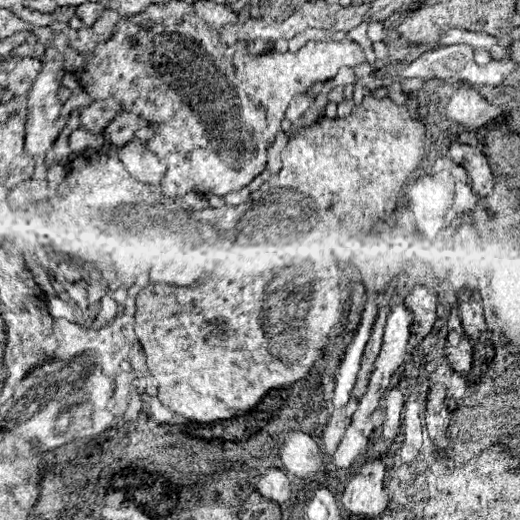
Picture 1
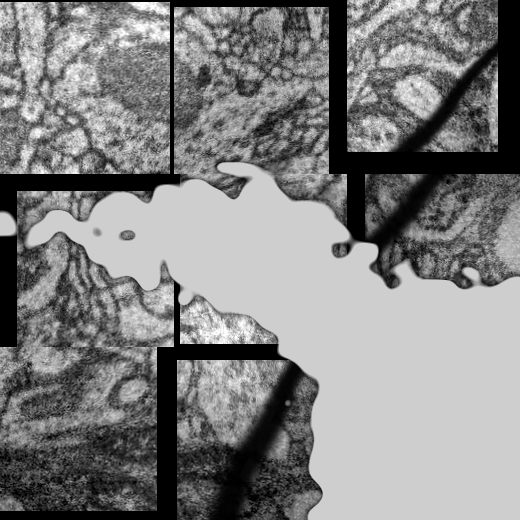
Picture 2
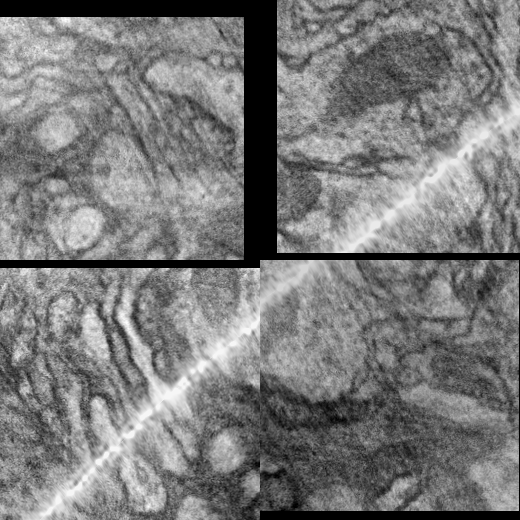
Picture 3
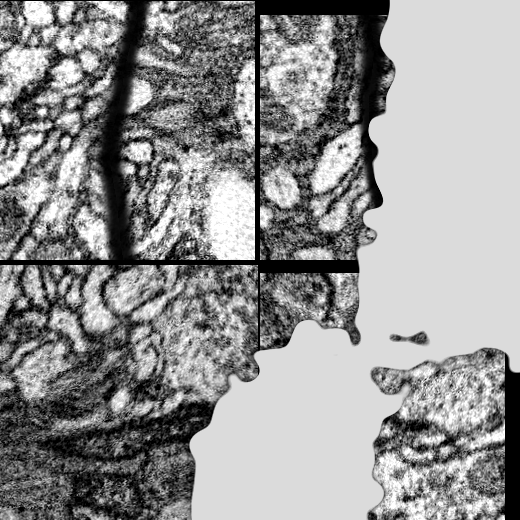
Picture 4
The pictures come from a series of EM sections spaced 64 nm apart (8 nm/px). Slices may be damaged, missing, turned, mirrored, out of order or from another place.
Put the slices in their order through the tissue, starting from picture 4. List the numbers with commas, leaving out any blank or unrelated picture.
4, 2, 3, 1

